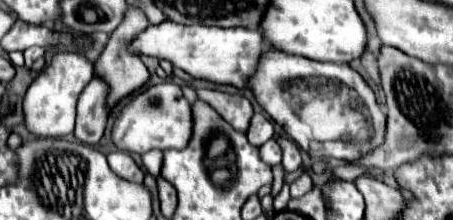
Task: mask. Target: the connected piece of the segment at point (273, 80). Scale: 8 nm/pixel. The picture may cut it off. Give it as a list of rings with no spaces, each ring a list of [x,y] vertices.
[[[273,47],[271,49],[265,49],[259,57],[259,63],[257,63],[259,69],[255,69],[255,73],[251,75],[249,83],[247,83],[247,89],[255,95],[257,103],[271,115],[273,121],[277,121],[291,139],[295,139],[295,143],[299,143],[299,147],[309,153],[311,157],[315,159],[343,159],[347,163],[359,159],[359,155],[363,155],[365,151],[369,151],[373,147],[371,139],[367,143],[345,143],[345,141],[315,141],[313,139],[313,133],[311,133],[311,127],[293,111],[289,99],[285,97],[283,93],[283,87],[281,83],[283,81],[289,81],[289,79],[297,79],[297,77],[325,77],[325,79],[333,79],[333,81],[339,81],[347,87],[351,87],[357,97],[367,103],[367,109],[371,113],[371,129],[383,129],[383,133],[379,133],[379,139],[375,139],[375,145],[383,143],[383,137],[385,137],[385,113],[379,109],[377,101],[375,101],[375,95],[371,91],[371,87],[365,83],[365,79],[353,71],[347,63],[339,65],[339,63],[319,63],[319,61],[311,61],[311,59],[305,59],[305,57],[295,57],[295,55],[287,55],[283,51],[275,51]]]

